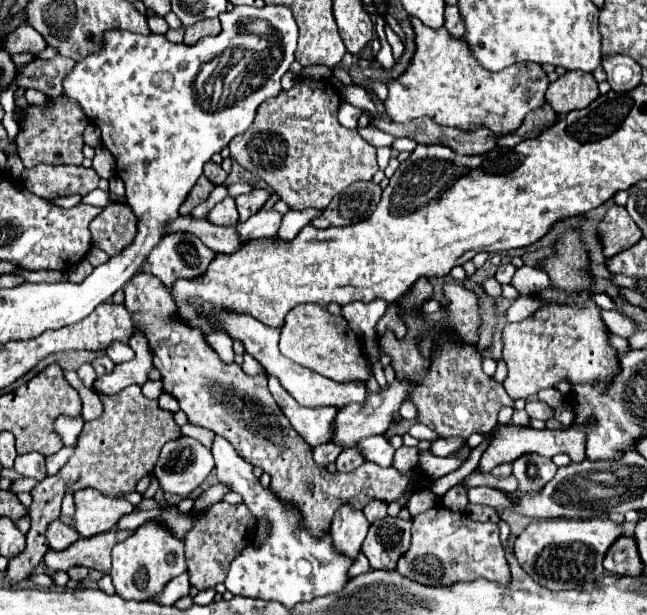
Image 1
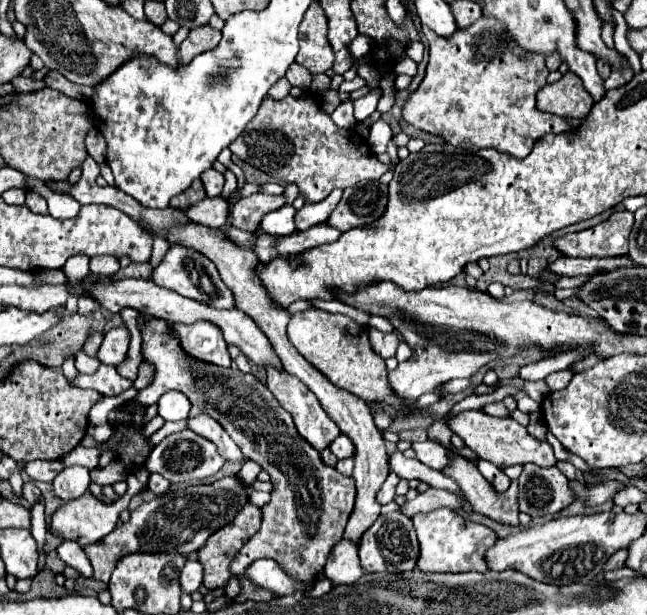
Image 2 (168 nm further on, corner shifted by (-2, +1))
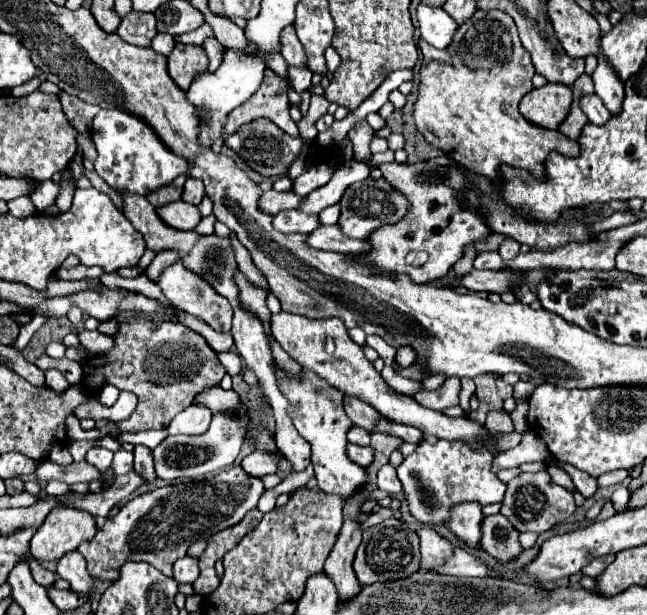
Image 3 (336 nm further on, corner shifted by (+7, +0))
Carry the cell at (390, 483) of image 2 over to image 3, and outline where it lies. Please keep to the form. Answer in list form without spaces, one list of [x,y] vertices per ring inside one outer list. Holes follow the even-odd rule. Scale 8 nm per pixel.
[[[388,463],[378,471],[378,489],[390,493],[390,495],[398,495],[402,493],[402,483],[396,475],[396,469]]]

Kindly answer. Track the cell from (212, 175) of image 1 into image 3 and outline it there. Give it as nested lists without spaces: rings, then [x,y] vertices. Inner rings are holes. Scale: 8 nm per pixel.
[[[188,177],[186,185],[184,185],[184,197],[182,201],[186,203],[192,203],[192,205],[198,205],[202,199],[204,199],[206,191],[204,191],[204,183],[200,179],[194,179],[194,177]]]

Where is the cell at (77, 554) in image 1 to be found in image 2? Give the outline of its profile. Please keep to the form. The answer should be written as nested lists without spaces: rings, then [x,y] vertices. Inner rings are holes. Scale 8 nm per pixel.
[[[225,476],[213,484],[171,486],[169,492],[157,496],[151,502],[143,502],[139,508],[131,510],[129,520],[119,524],[109,536],[85,548],[85,554],[95,570],[93,576],[95,580],[107,584],[117,560],[133,552],[169,552],[185,556],[197,552],[213,532],[223,528],[223,524],[231,524],[247,502],[249,488],[243,486],[241,480],[237,480],[237,476]]]

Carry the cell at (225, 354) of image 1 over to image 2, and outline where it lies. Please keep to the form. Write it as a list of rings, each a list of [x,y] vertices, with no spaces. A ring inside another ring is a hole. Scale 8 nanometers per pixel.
[[[171,324],[171,328],[173,332],[177,332],[177,336],[181,336],[181,346],[185,346],[185,352],[189,352],[191,356],[205,360],[207,364],[217,364],[225,368],[231,366],[227,344],[221,336],[221,330],[215,324]]]

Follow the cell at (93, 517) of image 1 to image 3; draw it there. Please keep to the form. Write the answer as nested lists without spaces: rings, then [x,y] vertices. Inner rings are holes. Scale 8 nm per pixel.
[[[58,507],[48,513],[30,541],[30,553],[38,561],[56,561],[68,551],[76,551],[80,543],[92,541],[96,521],[90,513]]]

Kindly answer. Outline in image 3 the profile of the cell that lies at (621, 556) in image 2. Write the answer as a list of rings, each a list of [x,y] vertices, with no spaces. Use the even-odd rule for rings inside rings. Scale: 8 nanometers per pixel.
[[[604,555],[604,557],[598,557],[596,561],[592,561],[590,565],[586,565],[582,569],[582,575],[590,575],[590,577],[598,577],[610,563],[614,561],[614,555]]]

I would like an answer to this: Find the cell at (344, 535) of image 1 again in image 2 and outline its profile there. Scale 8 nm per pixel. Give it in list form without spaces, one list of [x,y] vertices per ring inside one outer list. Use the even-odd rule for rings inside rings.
[[[341,540],[329,554],[327,564],[323,568],[323,576],[333,584],[353,584],[363,576],[363,568],[359,564],[357,546],[349,540]]]

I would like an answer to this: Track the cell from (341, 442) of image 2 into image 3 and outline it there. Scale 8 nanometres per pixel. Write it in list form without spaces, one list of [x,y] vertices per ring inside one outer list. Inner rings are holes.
[[[348,443],[348,445],[346,445],[346,453],[348,453],[348,457],[350,457],[354,463],[358,463],[360,467],[368,467],[368,465],[372,463],[372,459],[374,459],[372,447],[360,447],[360,445]]]

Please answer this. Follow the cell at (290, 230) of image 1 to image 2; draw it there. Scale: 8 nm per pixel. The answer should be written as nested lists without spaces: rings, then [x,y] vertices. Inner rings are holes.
[[[335,188],[325,200],[321,200],[321,202],[317,202],[317,204],[305,204],[305,206],[297,212],[297,216],[295,216],[297,230],[307,230],[307,228],[311,228],[311,226],[315,226],[315,224],[325,222],[325,220],[331,216],[333,208],[339,204],[341,194],[343,194],[343,190],[337,190],[337,188]]]

